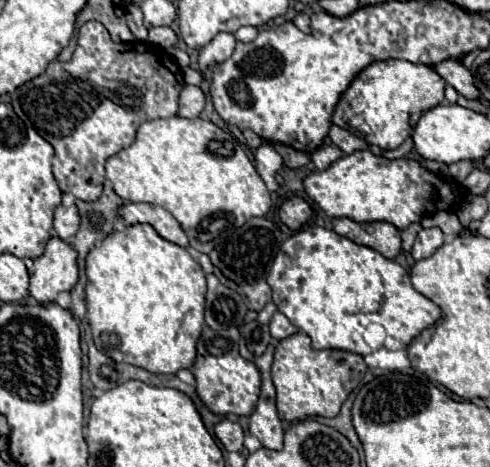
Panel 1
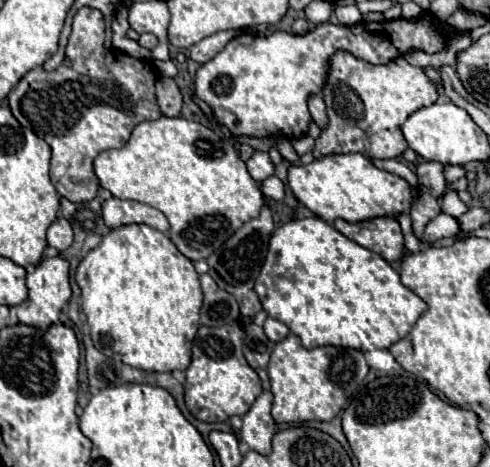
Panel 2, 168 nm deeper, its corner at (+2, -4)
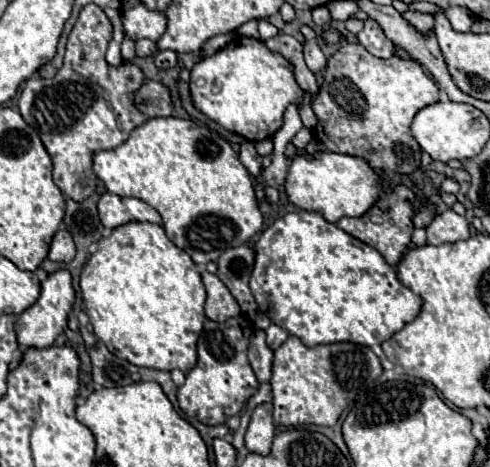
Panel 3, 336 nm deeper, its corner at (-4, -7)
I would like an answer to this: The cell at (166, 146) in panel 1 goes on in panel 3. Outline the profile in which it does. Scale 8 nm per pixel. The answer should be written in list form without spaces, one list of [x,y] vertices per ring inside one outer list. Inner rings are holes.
[[[178,117],[148,119],[116,149],[98,151],[94,155],[94,173],[104,181],[110,193],[120,197],[136,197],[152,205],[162,215],[168,239],[176,247],[184,249],[198,265],[216,261],[222,251],[246,243],[262,229],[262,213],[254,193],[254,181],[240,163],[238,153],[216,131],[210,131],[194,121]]]

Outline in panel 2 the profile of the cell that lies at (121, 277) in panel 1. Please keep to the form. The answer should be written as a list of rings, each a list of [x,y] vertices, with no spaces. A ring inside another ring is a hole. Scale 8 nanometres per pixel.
[[[128,224],[110,230],[100,246],[90,250],[78,264],[76,284],[82,290],[82,310],[90,326],[92,342],[100,352],[106,356],[120,354],[124,364],[150,372],[186,370],[190,366],[190,348],[198,330],[202,290],[194,264],[180,254],[166,234],[146,224]]]

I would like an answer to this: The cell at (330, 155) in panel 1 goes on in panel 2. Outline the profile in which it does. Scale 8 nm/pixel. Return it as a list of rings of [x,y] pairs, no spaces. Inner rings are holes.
[[[336,50],[328,62],[328,76],[322,88],[322,96],[326,102],[328,126],[320,130],[320,136],[316,138],[316,146],[312,150],[316,158],[332,152],[360,152],[368,154],[370,158],[400,158],[408,148],[400,132],[402,122],[414,110],[434,104],[438,92],[430,78],[420,68],[408,64],[402,56],[390,60],[384,66],[376,66],[352,56],[346,50]],[[358,130],[366,134],[366,142],[364,138],[360,142],[358,134],[348,134]]]

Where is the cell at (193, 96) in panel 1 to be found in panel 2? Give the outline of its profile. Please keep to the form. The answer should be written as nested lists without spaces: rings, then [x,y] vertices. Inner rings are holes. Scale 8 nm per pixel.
[[[172,78],[156,80],[156,102],[158,102],[162,116],[180,116],[182,94]]]

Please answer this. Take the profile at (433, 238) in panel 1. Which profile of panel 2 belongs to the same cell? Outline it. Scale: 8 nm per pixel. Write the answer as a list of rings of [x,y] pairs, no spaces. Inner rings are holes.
[[[440,212],[434,220],[428,222],[426,230],[424,230],[424,240],[428,242],[434,242],[434,240],[440,240],[440,238],[450,238],[450,236],[456,236],[460,232],[460,224],[456,218]]]

